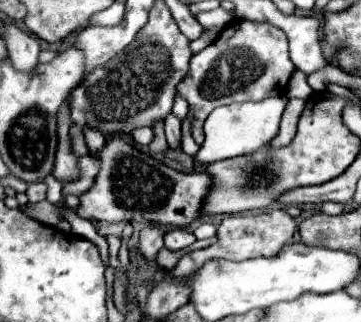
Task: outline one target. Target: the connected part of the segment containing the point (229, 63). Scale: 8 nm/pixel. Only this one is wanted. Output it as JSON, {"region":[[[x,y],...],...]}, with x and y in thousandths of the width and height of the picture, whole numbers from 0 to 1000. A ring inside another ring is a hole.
{"region":[[[645,65],[623,84],[590,140],[529,177],[524,233],[496,258],[496,295],[529,332],[529,419],[562,432],[562,382],[573,357],[623,320],[723,314],[784,295],[817,202],[801,183],[795,115],[778,90],[712,65]]]}

